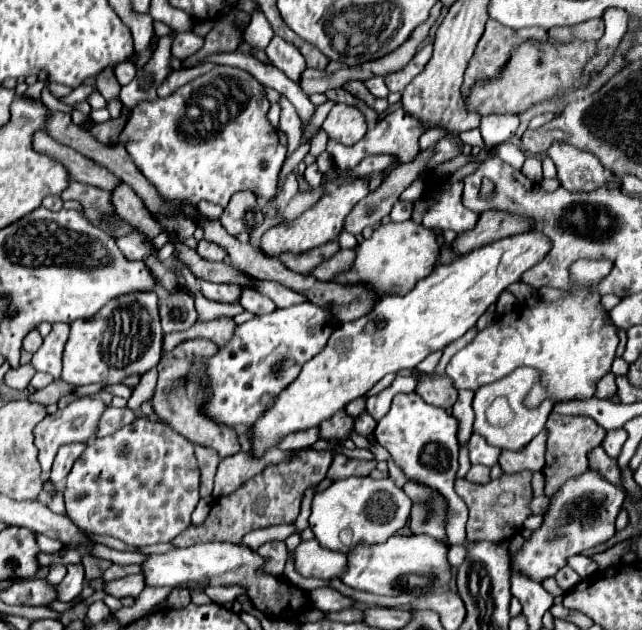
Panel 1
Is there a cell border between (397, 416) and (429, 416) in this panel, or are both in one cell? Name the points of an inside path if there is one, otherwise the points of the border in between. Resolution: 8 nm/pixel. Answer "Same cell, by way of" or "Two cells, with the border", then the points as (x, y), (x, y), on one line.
Same cell, by way of (405, 424)

